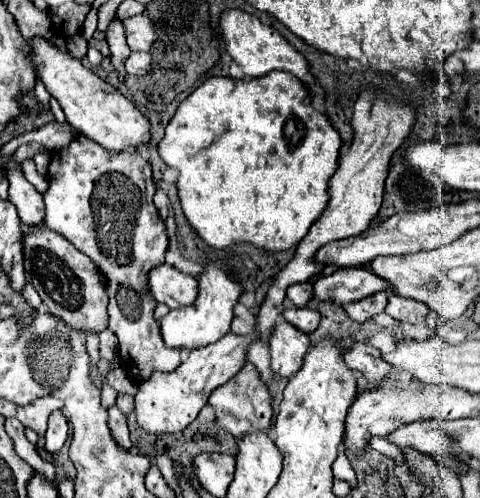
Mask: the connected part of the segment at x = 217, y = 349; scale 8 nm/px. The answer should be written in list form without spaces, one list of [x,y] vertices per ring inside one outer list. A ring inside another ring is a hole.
[[[229,332],[215,344],[191,350],[189,358],[173,372],[153,372],[139,384],[139,392],[135,394],[133,412],[137,414],[137,424],[149,434],[167,434],[187,428],[197,418],[199,410],[207,404],[209,394],[243,368],[249,342],[251,340],[247,336]]]

